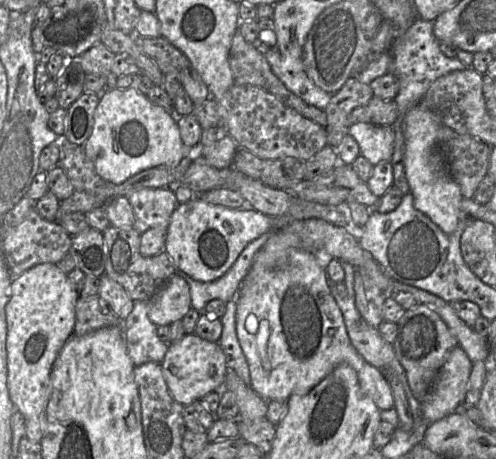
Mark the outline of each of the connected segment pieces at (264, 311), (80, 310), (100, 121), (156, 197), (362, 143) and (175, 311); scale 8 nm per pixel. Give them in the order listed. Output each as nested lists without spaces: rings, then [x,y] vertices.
[[[288,249],[281,267],[251,264],[237,292],[236,334],[248,363],[250,385],[265,401],[287,401],[292,395],[306,395],[337,366],[348,365],[356,371],[363,393],[373,400],[380,411],[394,407],[392,390],[383,372],[365,361],[351,344],[326,271],[311,252]]]
[[[99,295],[80,297],[75,305],[75,325],[73,335],[83,336],[108,326],[119,326],[122,321],[111,311]]]
[[[115,88],[102,95],[94,113],[93,130],[83,148],[97,174],[106,182],[114,184],[121,184],[146,169],[160,165],[176,166],[183,159],[182,140],[177,123],[164,108],[151,103],[146,95],[135,89]]]
[[[168,187],[140,188],[127,197],[133,213],[135,229],[140,235],[150,228],[167,230],[172,213],[179,205],[175,191]]]
[[[357,123],[351,125],[349,135],[357,141],[360,155],[375,166],[392,159],[396,127]]]
[[[179,275],[168,279],[148,303],[149,320],[156,326],[182,320],[191,309],[188,283]]]

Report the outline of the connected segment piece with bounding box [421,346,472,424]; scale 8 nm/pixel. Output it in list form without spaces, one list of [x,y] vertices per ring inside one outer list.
[[[460,346],[454,347],[441,366],[436,380],[421,401],[425,420],[432,424],[463,405],[472,362]]]

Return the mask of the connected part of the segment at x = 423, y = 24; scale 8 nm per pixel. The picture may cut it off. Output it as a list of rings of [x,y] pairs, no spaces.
[[[416,18],[406,32],[397,37],[384,54],[391,57],[387,73],[399,81],[399,90],[394,99],[402,115],[411,107],[422,103],[431,84],[439,77],[467,67],[457,58],[449,58],[440,50],[440,42],[433,33],[434,21]]]

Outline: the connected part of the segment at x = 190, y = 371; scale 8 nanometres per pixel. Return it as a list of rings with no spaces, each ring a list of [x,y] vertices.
[[[186,334],[180,341],[169,344],[160,365],[172,397],[183,406],[200,400],[212,391],[220,392],[219,387],[227,372],[226,357],[218,342],[210,342],[195,334]]]

